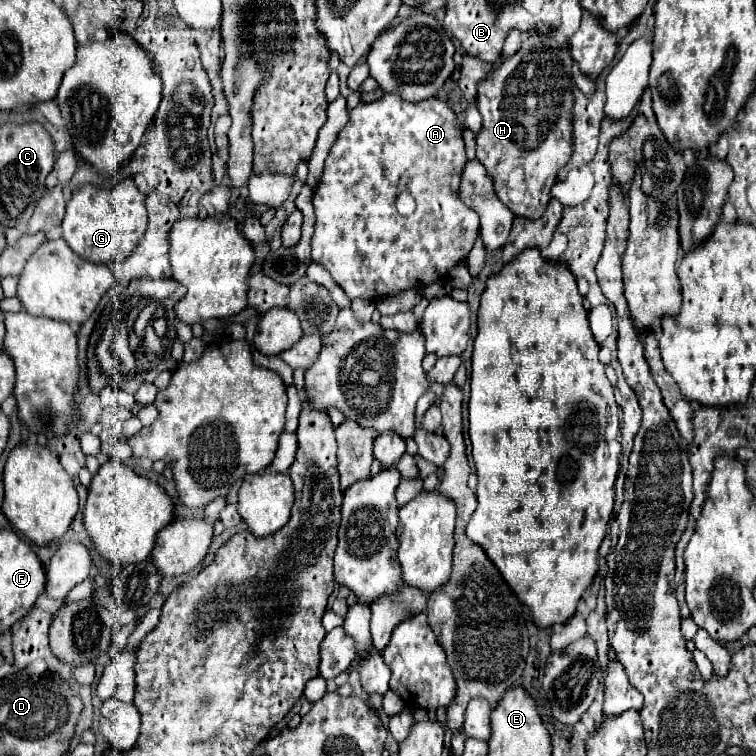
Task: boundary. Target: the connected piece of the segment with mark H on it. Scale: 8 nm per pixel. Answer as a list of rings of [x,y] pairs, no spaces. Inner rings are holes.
[[[546,26],[528,34],[516,54],[496,64],[478,82],[476,94],[476,106],[482,116],[482,128],[476,134],[476,158],[492,176],[498,198],[516,216],[532,220],[544,214],[558,170],[564,168],[574,152],[574,94],[570,82],[570,66],[574,62],[568,46],[544,46],[550,34],[552,30]]]

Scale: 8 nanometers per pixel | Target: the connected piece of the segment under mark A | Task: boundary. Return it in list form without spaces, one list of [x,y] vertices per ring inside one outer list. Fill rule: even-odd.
[[[382,94],[380,100],[376,102],[362,102],[360,106],[356,106],[350,112],[350,120],[346,122],[346,126],[340,130],[336,144],[332,146],[328,158],[326,158],[326,166],[324,166],[324,174],[320,178],[320,184],[316,188],[316,194],[312,198],[314,204],[314,212],[316,212],[316,228],[314,228],[314,236],[312,236],[312,262],[326,268],[330,272],[330,276],[334,278],[334,282],[346,292],[346,296],[350,300],[354,298],[368,298],[368,300],[378,300],[384,296],[394,296],[402,290],[410,290],[410,288],[422,288],[434,280],[446,278],[450,268],[456,266],[458,262],[466,260],[468,252],[474,246],[476,234],[478,234],[478,216],[476,212],[472,212],[470,208],[466,208],[460,200],[458,200],[458,186],[460,186],[460,172],[466,164],[466,152],[464,152],[464,140],[462,140],[462,124],[456,120],[454,112],[448,108],[446,102],[438,100],[438,98],[428,98],[424,102],[418,104],[408,104],[404,100],[400,100],[400,96],[396,94]],[[408,192],[412,194],[414,202],[416,202],[416,210],[408,216],[402,216],[396,210],[396,198],[398,194]]]

